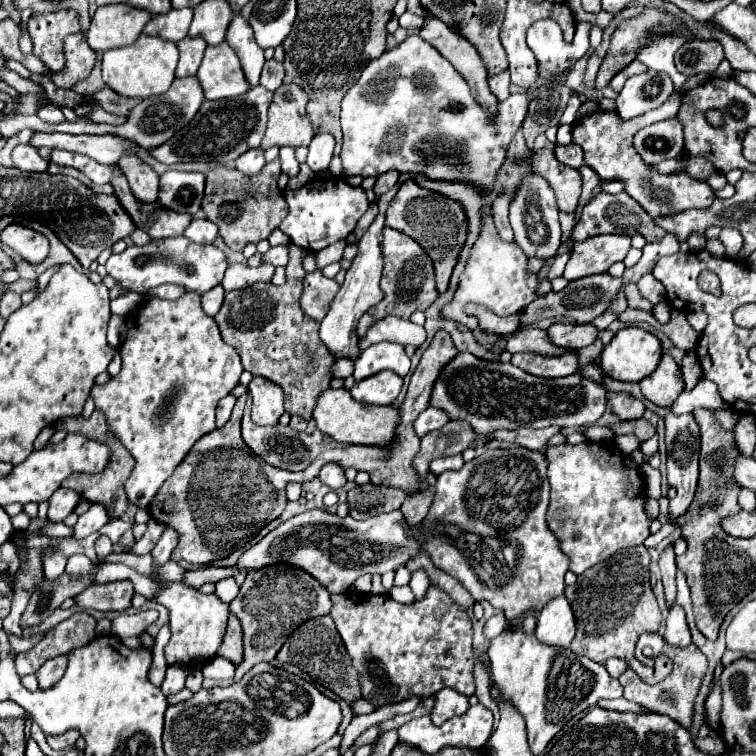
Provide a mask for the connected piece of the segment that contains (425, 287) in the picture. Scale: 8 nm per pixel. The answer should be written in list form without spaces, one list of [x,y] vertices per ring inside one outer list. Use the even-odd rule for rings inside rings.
[[[384,228],[384,240],[382,240],[382,254],[384,254],[384,270],[380,288],[384,292],[384,298],[372,306],[360,320],[358,320],[358,338],[364,338],[364,332],[382,320],[384,316],[400,316],[410,318],[416,310],[426,310],[436,298],[436,286],[434,286],[434,268],[428,258],[428,254],[408,236],[404,236],[398,230]]]

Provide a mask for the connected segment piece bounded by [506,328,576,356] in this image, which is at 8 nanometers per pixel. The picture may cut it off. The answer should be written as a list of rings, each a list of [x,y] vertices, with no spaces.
[[[526,328],[526,330],[520,330],[516,332],[508,344],[506,344],[506,350],[516,354],[516,352],[534,352],[534,354],[564,354],[564,352],[576,352],[572,348],[564,348],[564,346],[556,346],[550,342],[548,338],[548,332],[546,330],[540,330],[540,328]]]

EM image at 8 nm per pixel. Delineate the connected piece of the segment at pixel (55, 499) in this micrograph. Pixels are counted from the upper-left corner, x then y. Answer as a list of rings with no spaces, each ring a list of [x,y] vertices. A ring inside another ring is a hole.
[[[58,488],[52,496],[50,496],[50,508],[48,508],[48,518],[52,522],[62,522],[78,504],[80,496],[76,496],[76,492],[72,492],[70,488]]]

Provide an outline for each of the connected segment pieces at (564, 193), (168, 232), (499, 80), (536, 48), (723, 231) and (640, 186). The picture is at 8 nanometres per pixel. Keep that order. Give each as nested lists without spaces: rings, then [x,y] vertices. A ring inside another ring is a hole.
[[[544,150],[544,152],[540,152],[540,156],[537,156],[536,152],[532,152],[524,162],[531,167],[532,172],[538,176],[544,176],[544,180],[548,180],[550,188],[556,194],[558,208],[562,212],[576,210],[580,194],[582,194],[580,170],[558,162],[552,150]]]
[[[116,174],[112,178],[114,194],[124,206],[124,210],[130,214],[134,224],[148,232],[152,240],[164,240],[164,238],[176,238],[182,236],[188,224],[192,222],[192,216],[188,214],[178,214],[178,212],[168,212],[168,208],[160,206],[157,202],[144,203],[136,200],[128,188],[128,180],[124,174]]]
[[[502,72],[498,76],[492,76],[488,78],[488,84],[490,84],[490,90],[500,98],[500,100],[506,100],[510,96],[508,92],[508,86],[510,86],[510,72]]]
[[[539,20],[528,28],[528,46],[538,58],[542,80],[528,88],[528,94],[552,80],[554,74],[572,68],[572,64],[590,50],[590,24],[578,24],[572,44],[566,44],[560,26],[554,20]]]
[[[712,226],[706,230],[704,235],[707,239],[720,239],[725,246],[725,254],[727,257],[737,257],[743,246],[743,238],[739,230],[736,230],[735,228]]]
[[[672,94],[660,108],[654,108],[652,112],[646,112],[644,116],[636,116],[632,120],[620,120],[614,114],[608,112],[594,112],[590,116],[578,118],[572,126],[572,142],[582,146],[584,150],[584,162],[596,170],[596,174],[602,180],[624,180],[626,182],[626,192],[640,202],[640,206],[650,214],[650,216],[666,216],[666,214],[674,214],[674,212],[682,212],[688,208],[708,208],[716,194],[714,190],[700,180],[690,178],[686,172],[676,172],[670,176],[658,174],[654,170],[650,170],[644,160],[638,156],[634,146],[632,146],[632,138],[638,130],[660,122],[660,120],[668,120],[676,114],[680,106],[680,96]]]

